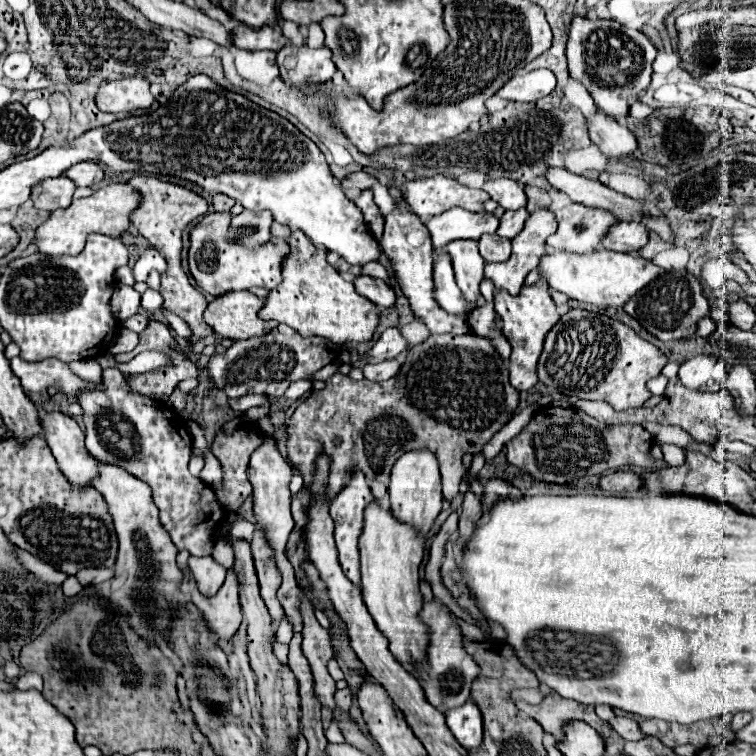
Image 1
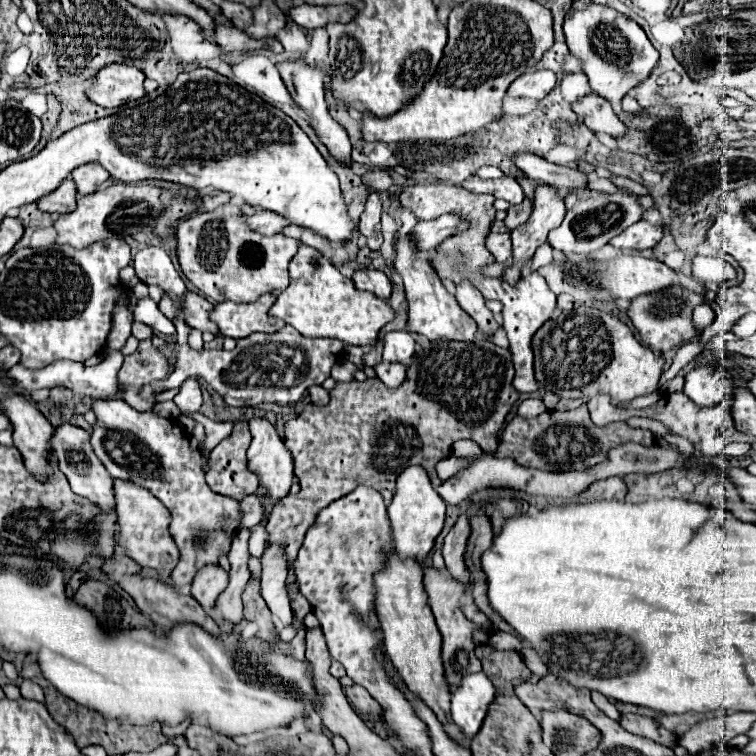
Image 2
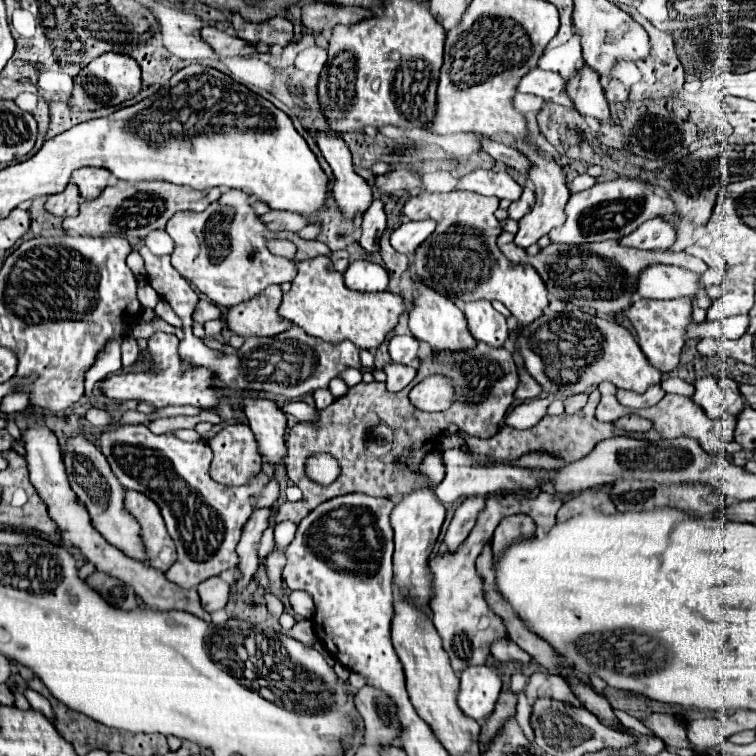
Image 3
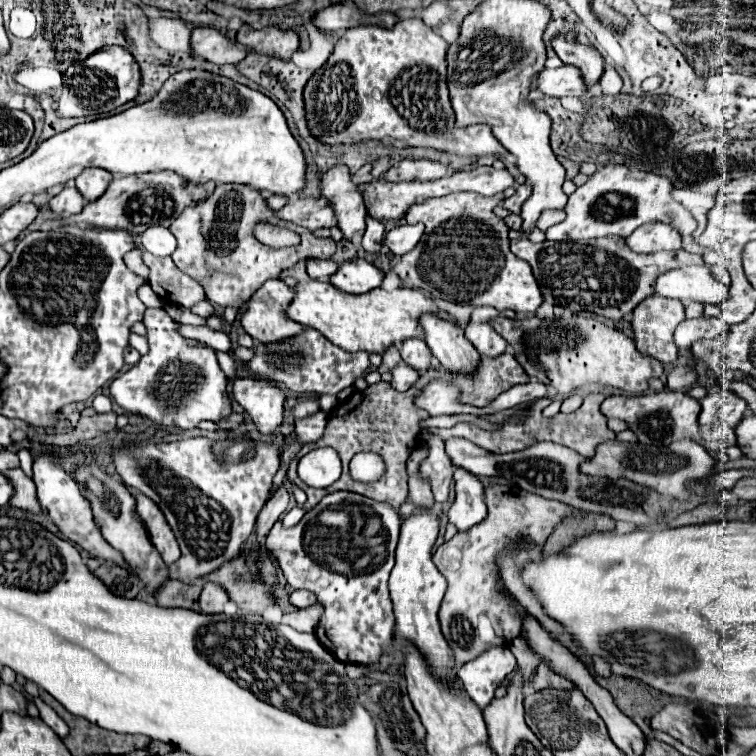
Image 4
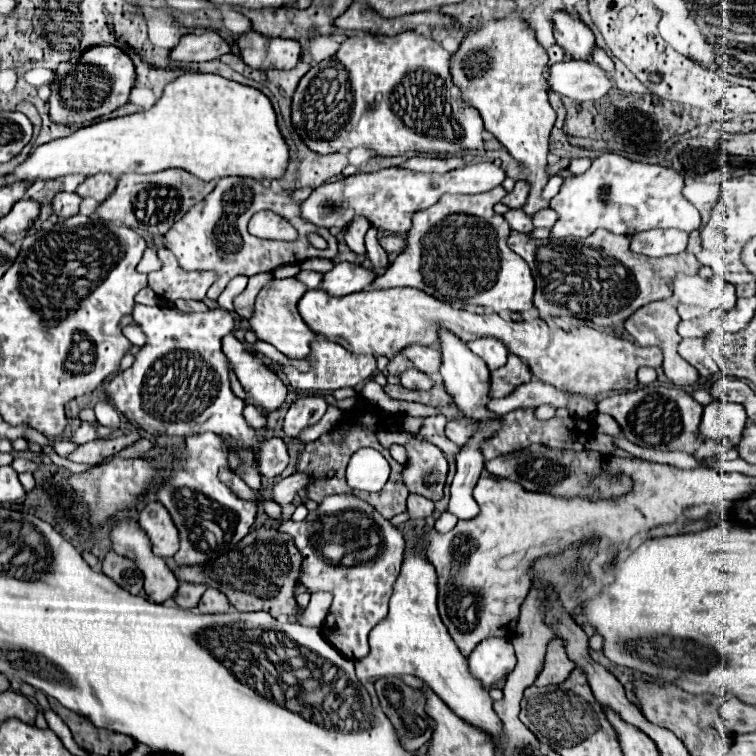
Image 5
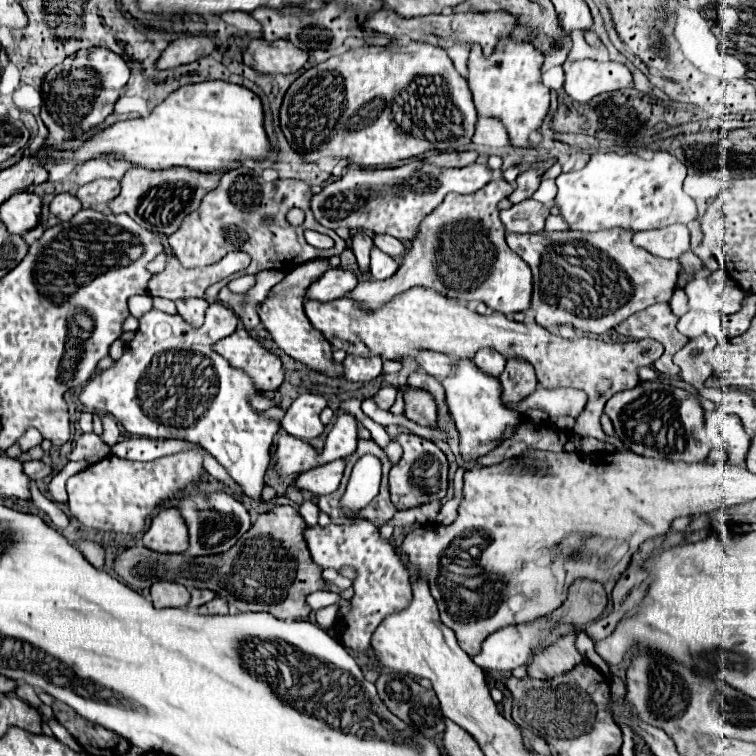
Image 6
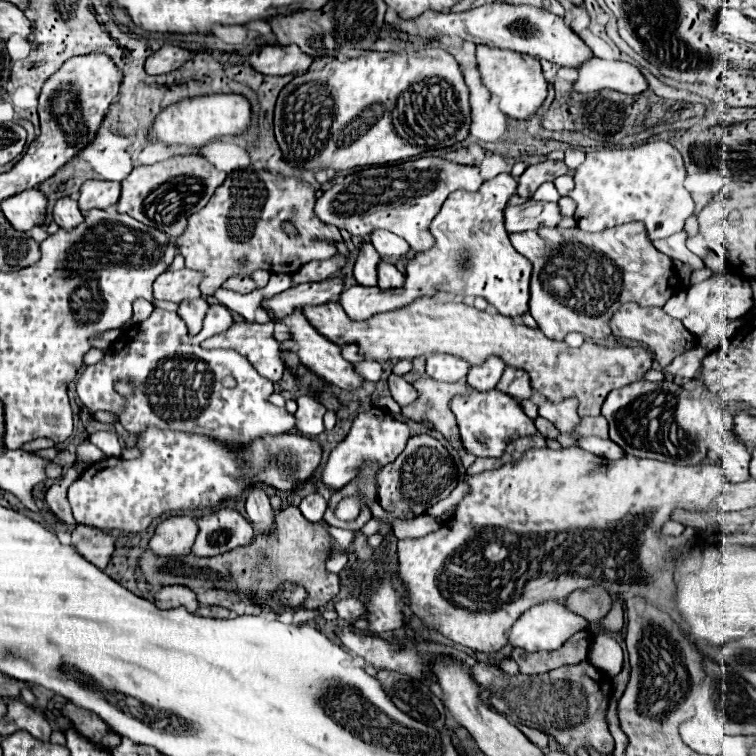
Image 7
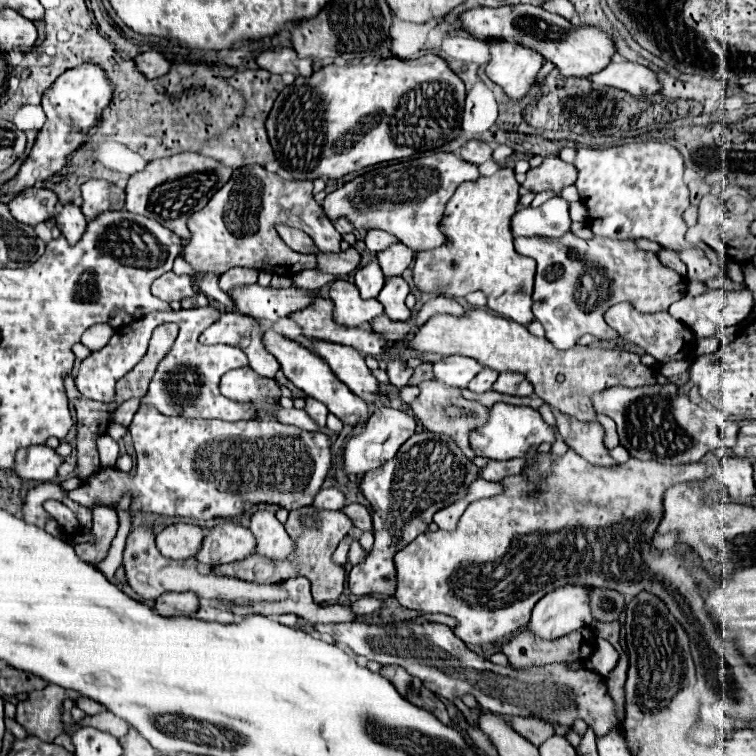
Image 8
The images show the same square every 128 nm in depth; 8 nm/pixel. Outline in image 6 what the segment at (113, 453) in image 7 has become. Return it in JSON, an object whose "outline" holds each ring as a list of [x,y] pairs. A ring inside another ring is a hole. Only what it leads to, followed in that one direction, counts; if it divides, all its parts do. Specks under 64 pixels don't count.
{"outline":[[[102,414],[102,424],[104,424],[104,434],[102,434],[102,440],[104,444],[108,446],[114,446],[118,442],[118,436],[120,436],[120,430],[118,430],[118,424],[114,418],[110,418],[110,414]]]}

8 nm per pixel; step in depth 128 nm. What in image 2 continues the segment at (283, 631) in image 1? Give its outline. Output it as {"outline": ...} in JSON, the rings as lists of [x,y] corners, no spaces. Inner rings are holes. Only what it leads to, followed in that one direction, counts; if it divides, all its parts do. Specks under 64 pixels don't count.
{"outline":[[[270,546],[270,550],[266,550],[262,556],[262,598],[266,600],[272,616],[280,620],[280,626],[290,626],[292,610],[286,596],[286,556],[282,552],[282,546]]]}

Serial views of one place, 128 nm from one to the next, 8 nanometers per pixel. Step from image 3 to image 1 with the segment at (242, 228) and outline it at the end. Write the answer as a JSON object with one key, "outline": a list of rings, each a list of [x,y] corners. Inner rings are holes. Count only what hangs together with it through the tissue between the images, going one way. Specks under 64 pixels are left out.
{"outline":[[[212,212],[202,218],[200,224],[190,232],[190,250],[188,250],[188,266],[198,282],[212,296],[222,296],[226,292],[248,290],[252,286],[258,288],[278,288],[282,282],[282,260],[290,254],[290,248],[284,238],[272,238],[260,248],[246,248],[240,244],[230,244],[226,234],[230,228],[230,212]]]}

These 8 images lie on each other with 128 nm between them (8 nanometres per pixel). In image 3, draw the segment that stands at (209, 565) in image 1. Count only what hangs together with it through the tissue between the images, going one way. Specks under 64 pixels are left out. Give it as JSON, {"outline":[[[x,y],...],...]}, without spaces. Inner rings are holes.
{"outline":[[[218,576],[208,578],[198,586],[198,594],[202,598],[202,608],[208,612],[224,608],[228,602],[228,592],[230,592],[230,584]]]}

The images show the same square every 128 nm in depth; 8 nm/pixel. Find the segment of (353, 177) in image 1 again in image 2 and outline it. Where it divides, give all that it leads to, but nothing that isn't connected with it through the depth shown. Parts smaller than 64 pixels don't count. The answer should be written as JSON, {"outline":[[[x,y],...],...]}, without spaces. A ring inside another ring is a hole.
{"outline":[[[366,172],[362,176],[362,184],[376,190],[376,192],[384,192],[392,186],[392,178],[386,172]]]}

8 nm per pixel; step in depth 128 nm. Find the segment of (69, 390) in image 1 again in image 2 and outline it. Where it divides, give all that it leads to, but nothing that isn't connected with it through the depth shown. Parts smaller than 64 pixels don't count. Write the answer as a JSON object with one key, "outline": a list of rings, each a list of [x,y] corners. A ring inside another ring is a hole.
{"outline":[[[110,352],[104,356],[104,360],[96,366],[82,366],[80,362],[70,362],[70,360],[58,360],[48,364],[46,368],[24,368],[22,364],[16,364],[10,368],[10,378],[16,382],[16,386],[22,392],[32,392],[32,390],[40,390],[40,388],[54,388],[54,386],[64,386],[68,390],[72,390],[74,394],[82,394],[82,396],[90,396],[90,398],[114,398],[120,388],[118,388],[118,380],[116,374],[122,366],[122,354],[120,352]]]}

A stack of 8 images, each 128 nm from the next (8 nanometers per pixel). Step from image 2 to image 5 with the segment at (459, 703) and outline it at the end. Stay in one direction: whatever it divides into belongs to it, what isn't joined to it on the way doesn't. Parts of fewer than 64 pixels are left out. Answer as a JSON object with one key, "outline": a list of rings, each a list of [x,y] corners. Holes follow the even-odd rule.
{"outline":[[[486,638],[468,656],[468,668],[472,676],[490,690],[498,680],[510,674],[516,666],[516,654],[506,638]]]}

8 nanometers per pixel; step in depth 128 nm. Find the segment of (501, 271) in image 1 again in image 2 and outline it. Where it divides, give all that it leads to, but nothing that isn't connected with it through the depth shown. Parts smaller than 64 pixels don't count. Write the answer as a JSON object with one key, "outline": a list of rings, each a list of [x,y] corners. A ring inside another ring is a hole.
{"outline":[[[538,186],[534,196],[534,210],[528,218],[526,226],[518,226],[510,232],[512,236],[512,264],[504,270],[502,278],[510,282],[512,286],[518,284],[522,278],[522,266],[532,260],[538,246],[546,244],[546,238],[550,230],[558,228],[562,224],[562,218],[566,214],[564,200],[556,196],[556,190],[550,186]]]}

